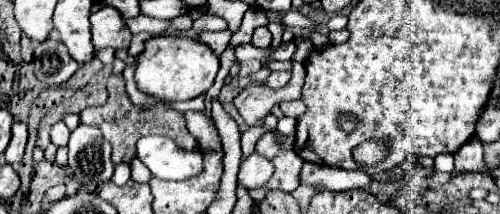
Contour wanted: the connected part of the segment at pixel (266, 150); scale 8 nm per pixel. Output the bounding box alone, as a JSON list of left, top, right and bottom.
[255,132,281,158]

